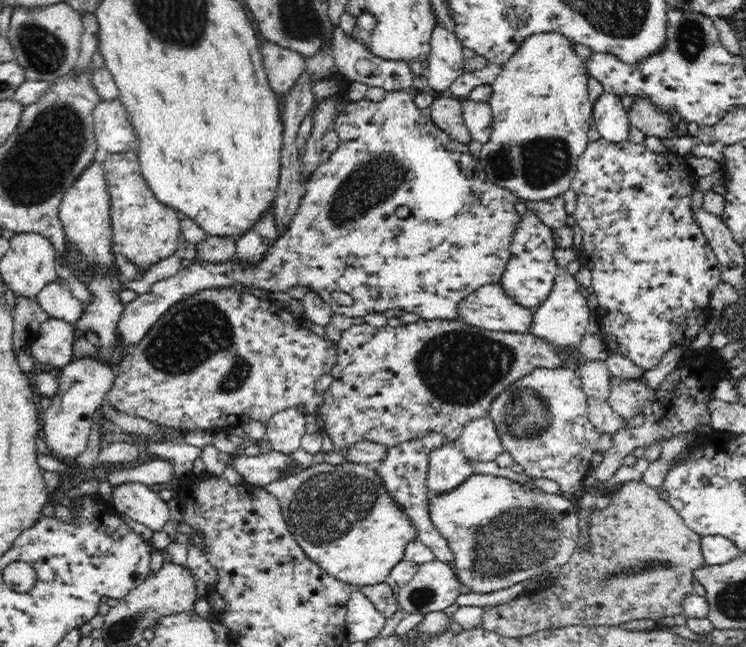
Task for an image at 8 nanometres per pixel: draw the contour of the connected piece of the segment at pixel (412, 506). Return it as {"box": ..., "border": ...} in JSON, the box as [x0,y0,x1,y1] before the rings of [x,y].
{"box":[372,432,452,565],"border":[[[428,432],[426,436],[418,436],[418,438],[406,440],[406,442],[401,442],[396,446],[388,447],[386,458],[383,458],[372,467],[379,474],[378,477],[382,479],[382,486],[387,490],[394,505],[400,507],[406,513],[406,517],[412,523],[412,527],[416,529],[417,538],[432,550],[436,559],[450,565],[450,562],[452,562],[452,549],[448,547],[446,540],[434,529],[432,521],[430,521],[428,504],[431,490],[427,485],[428,456],[430,451],[438,448],[440,444],[444,444],[446,440],[447,438],[440,432]]]}

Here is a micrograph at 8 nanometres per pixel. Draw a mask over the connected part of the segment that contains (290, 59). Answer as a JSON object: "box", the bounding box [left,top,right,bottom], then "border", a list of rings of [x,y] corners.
{"box":[261,40,305,96],"border":[[[269,40],[261,42],[267,78],[277,96],[288,92],[304,73],[305,57],[294,50],[278,46]]]}

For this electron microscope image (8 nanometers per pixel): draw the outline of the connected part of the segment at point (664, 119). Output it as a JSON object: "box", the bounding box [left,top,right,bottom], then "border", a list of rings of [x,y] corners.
{"box":[628,99,681,138],"border":[[[648,99],[634,100],[630,112],[628,112],[629,124],[644,132],[645,136],[658,138],[672,138],[678,136],[681,127],[672,126],[670,115],[656,109]]]}

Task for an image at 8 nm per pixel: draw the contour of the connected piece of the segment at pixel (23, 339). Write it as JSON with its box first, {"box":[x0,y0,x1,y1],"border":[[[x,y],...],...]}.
{"box":[11,297,50,354],"border":[[[17,297],[16,308],[11,310],[13,316],[13,344],[16,354],[38,338],[41,324],[50,319],[50,315],[40,308],[37,297]]]}

